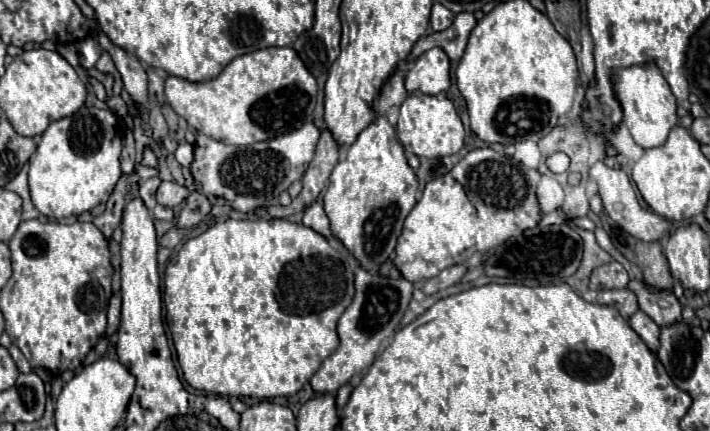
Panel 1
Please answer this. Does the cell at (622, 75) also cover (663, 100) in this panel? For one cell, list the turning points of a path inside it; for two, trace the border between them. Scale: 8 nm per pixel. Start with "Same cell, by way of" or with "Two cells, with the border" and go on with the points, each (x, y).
Same cell, by way of (643, 92)

